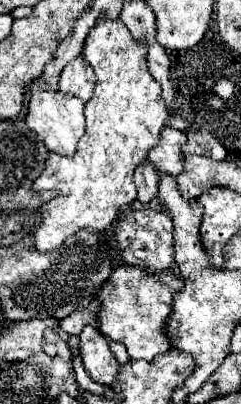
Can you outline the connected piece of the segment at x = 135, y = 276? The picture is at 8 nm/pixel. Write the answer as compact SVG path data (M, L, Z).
M119 265L111 271L109 279L97 291L97 299L101 303L97 315L99 331L111 339L119 341L127 347L131 359L151 361L155 355L171 349L169 339L165 337L165 321L171 315L173 293L183 289L183 281L173 273L145 273L131 265Z

